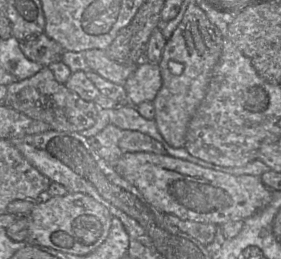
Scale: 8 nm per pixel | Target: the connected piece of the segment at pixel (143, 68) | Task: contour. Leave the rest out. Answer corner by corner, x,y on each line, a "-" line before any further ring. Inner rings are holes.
142,60
137,64
134,73
125,81
129,102
137,106
142,102
153,102
162,86
159,64

